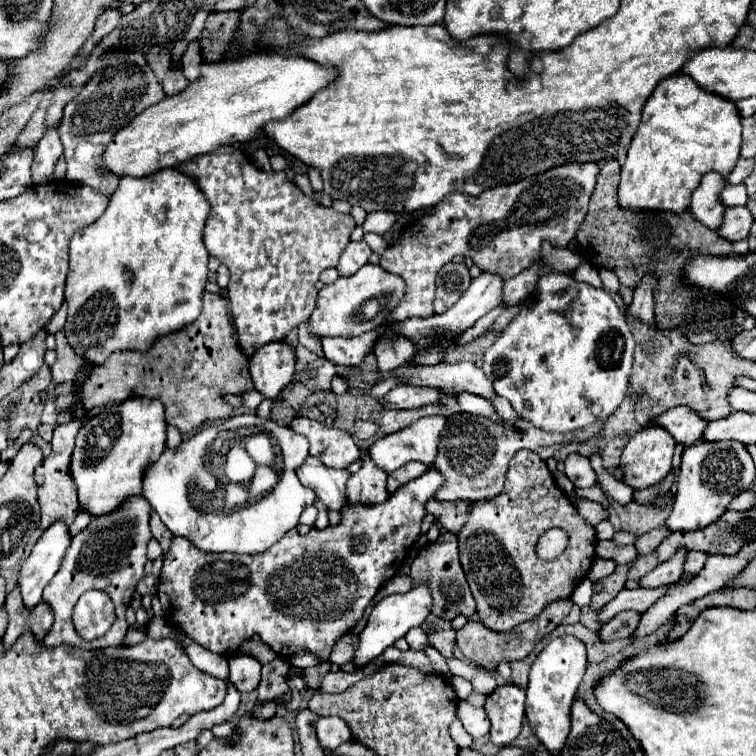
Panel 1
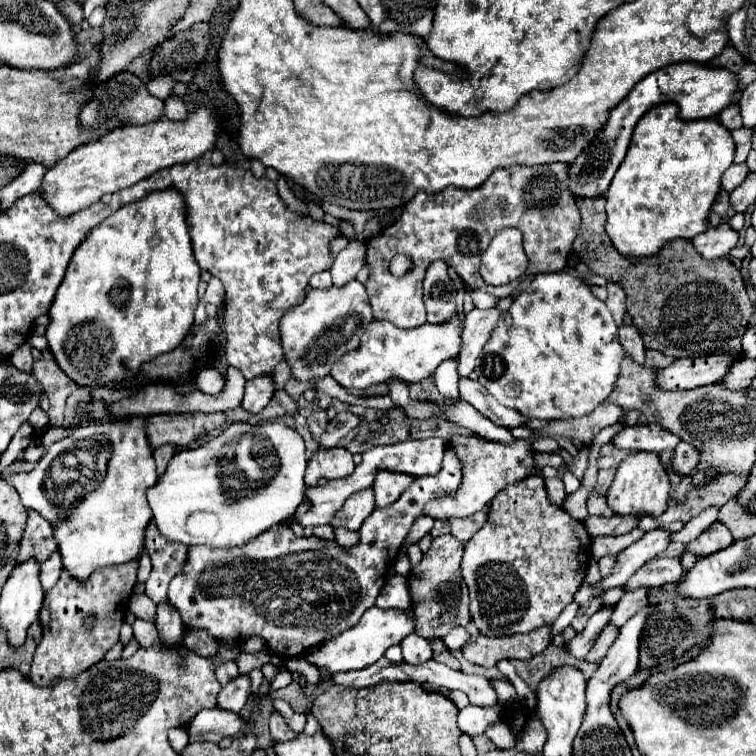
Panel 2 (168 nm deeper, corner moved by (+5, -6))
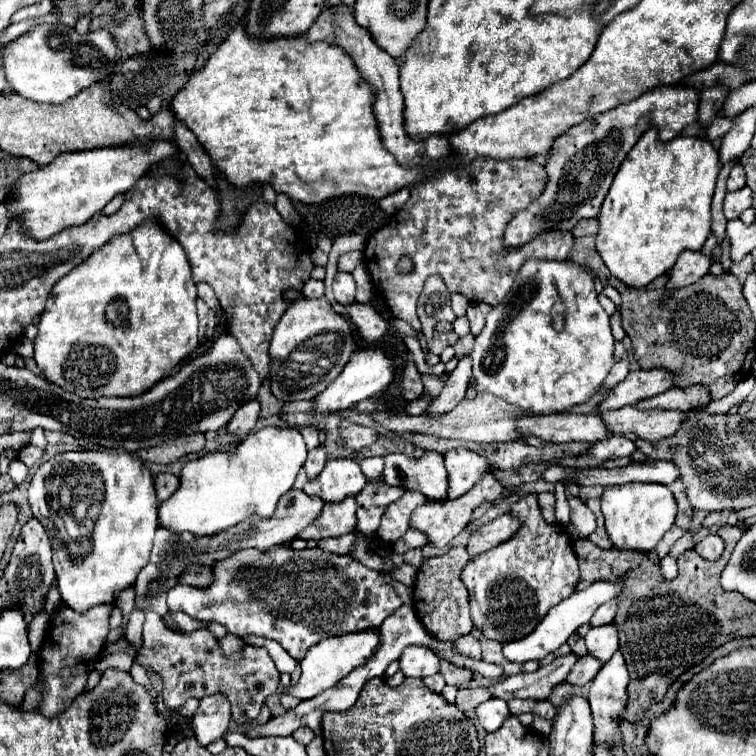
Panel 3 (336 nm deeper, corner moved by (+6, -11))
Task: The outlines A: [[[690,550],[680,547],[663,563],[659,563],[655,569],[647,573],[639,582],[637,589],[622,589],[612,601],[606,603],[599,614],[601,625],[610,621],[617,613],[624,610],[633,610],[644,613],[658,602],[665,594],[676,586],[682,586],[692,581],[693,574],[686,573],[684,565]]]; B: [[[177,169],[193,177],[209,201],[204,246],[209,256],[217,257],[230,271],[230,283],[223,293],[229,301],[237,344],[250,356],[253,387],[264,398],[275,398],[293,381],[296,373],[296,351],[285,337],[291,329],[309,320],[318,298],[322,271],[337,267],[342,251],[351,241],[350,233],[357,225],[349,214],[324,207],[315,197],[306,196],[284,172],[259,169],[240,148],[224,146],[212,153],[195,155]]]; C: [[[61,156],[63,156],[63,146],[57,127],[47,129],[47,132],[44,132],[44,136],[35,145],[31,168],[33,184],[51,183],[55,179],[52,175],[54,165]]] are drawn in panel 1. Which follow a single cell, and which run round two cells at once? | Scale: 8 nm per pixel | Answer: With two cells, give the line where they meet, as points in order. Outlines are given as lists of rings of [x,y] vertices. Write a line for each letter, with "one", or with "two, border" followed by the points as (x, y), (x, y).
A: two, border (684, 571), (673, 582), (655, 587), (640, 586)
B: two, border (284, 340), (271, 340), (263, 343), (250, 357)
C: one

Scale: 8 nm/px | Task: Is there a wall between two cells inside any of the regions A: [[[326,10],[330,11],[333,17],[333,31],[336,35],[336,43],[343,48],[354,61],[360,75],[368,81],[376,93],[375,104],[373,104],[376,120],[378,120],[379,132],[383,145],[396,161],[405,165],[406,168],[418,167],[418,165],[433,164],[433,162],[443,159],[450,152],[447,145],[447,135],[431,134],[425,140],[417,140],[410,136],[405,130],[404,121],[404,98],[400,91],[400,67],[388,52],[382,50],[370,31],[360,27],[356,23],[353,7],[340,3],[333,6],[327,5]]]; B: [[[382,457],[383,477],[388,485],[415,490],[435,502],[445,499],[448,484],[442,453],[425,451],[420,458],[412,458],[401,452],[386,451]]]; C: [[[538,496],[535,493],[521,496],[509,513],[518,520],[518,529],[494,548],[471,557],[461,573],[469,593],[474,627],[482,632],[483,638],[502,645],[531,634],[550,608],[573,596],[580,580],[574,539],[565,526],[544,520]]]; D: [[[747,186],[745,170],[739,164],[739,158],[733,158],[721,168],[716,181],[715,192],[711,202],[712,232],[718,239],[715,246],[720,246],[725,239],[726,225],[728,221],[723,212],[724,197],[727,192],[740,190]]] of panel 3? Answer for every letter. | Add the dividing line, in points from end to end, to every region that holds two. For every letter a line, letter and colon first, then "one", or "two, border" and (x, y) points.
A: one
B: one
C: one
D: two, border (738, 164), (726, 176), (725, 185), (727, 191)

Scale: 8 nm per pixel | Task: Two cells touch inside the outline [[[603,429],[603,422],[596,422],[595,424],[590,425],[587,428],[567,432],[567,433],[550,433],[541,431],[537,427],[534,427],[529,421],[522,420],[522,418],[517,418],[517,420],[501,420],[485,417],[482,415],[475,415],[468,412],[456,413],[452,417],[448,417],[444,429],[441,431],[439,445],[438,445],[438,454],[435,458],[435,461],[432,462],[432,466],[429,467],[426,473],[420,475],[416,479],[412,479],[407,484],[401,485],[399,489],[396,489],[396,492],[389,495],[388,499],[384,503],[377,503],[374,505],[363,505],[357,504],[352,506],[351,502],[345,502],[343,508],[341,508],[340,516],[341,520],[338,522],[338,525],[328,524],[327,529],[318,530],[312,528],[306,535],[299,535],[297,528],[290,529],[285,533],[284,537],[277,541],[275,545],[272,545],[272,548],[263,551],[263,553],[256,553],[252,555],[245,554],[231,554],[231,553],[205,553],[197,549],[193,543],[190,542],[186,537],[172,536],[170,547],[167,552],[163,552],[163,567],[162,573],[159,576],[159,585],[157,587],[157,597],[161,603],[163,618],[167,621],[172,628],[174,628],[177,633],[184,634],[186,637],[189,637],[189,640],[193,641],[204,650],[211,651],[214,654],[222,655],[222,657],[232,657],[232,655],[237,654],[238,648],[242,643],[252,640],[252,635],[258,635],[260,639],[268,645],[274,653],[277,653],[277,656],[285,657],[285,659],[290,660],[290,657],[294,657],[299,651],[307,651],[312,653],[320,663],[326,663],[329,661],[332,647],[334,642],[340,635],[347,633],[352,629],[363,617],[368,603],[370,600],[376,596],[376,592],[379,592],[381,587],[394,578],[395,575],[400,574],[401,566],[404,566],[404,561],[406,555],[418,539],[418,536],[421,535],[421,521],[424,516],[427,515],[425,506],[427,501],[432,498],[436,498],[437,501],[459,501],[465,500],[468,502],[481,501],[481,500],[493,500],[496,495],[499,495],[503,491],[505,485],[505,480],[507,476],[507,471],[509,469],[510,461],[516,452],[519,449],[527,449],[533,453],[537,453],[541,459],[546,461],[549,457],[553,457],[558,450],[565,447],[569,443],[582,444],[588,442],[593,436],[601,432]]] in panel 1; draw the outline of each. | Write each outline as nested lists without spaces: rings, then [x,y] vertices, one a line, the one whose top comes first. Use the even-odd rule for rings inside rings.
[[[468,412],[456,413],[448,417],[441,431],[438,454],[432,462],[431,467],[436,469],[444,479],[434,498],[437,501],[493,500],[503,491],[510,461],[519,449],[537,453],[546,461],[569,443],[580,445],[588,442],[601,432],[601,429],[603,429],[603,422],[596,422],[587,428],[572,432],[550,433],[541,431],[529,421],[519,417],[517,420],[501,420]]]
[[[430,466],[426,473],[396,489],[384,503],[352,506],[351,502],[345,502],[338,525],[328,524],[323,530],[312,528],[303,536],[298,534],[297,528],[290,529],[263,553],[205,553],[186,537],[172,536],[170,547],[163,552],[164,566],[157,587],[163,618],[177,633],[222,657],[237,654],[242,643],[252,640],[252,635],[258,635],[277,656],[290,660],[299,651],[307,651],[321,664],[326,663],[336,639],[349,632],[363,618],[376,592],[400,574],[406,555],[421,535],[427,501],[434,498],[443,483],[440,473]]]

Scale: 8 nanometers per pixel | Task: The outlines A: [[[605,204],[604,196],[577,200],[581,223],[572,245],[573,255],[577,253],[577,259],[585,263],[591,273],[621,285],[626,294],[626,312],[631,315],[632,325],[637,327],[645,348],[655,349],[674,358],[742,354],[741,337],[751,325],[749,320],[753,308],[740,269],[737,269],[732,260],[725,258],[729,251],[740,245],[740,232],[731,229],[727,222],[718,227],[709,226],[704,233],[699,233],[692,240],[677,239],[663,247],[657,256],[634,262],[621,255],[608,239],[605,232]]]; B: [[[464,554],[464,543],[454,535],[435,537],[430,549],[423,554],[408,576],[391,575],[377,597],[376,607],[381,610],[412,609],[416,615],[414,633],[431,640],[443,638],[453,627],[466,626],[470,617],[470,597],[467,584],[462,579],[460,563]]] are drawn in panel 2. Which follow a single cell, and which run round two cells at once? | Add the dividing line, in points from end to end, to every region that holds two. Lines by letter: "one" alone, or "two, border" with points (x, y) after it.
A: two, border (691, 240), (692, 246), (705, 258), (724, 258)
B: two, border (408, 576), (408, 592), (410, 608)

